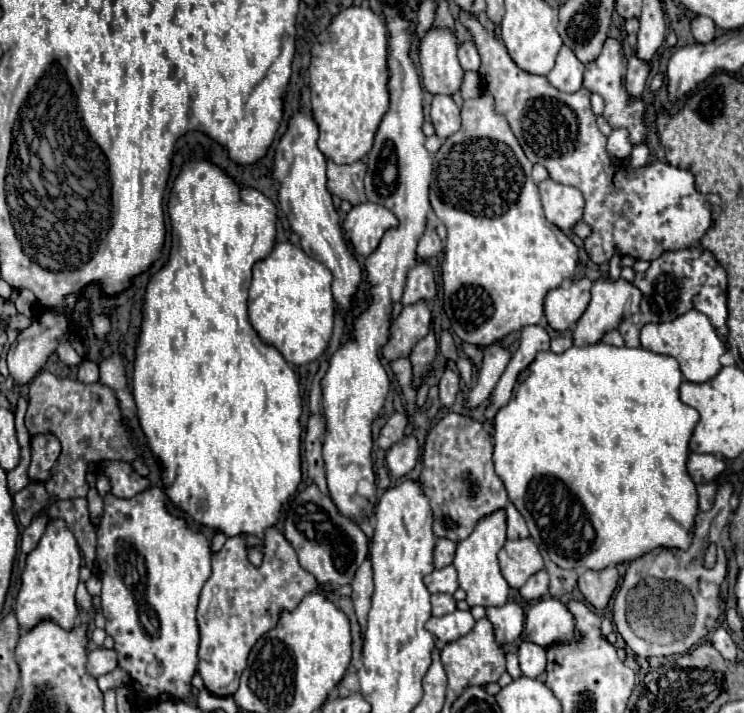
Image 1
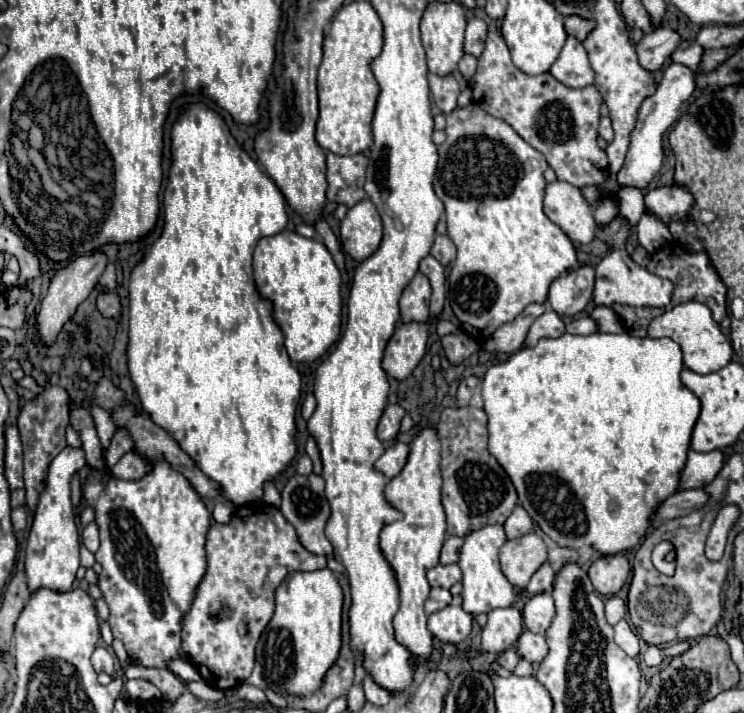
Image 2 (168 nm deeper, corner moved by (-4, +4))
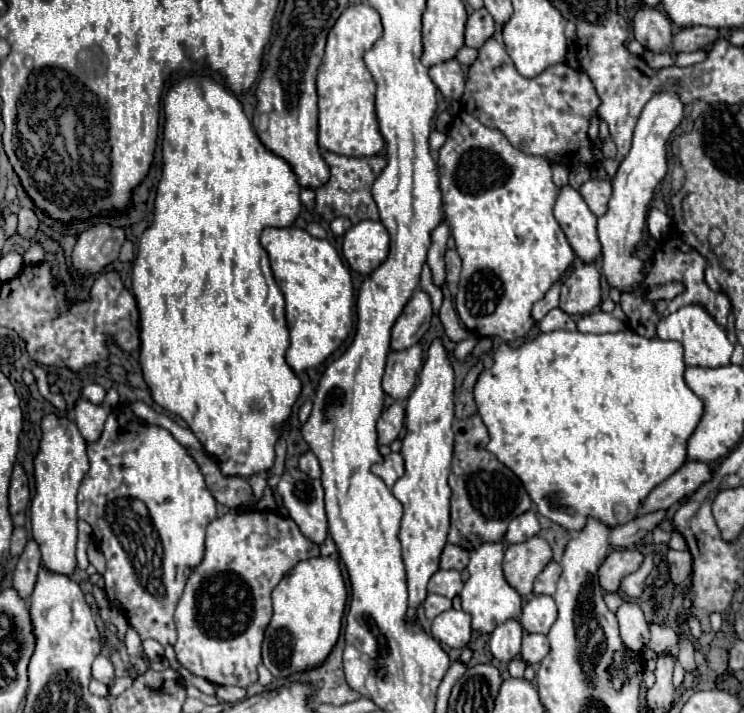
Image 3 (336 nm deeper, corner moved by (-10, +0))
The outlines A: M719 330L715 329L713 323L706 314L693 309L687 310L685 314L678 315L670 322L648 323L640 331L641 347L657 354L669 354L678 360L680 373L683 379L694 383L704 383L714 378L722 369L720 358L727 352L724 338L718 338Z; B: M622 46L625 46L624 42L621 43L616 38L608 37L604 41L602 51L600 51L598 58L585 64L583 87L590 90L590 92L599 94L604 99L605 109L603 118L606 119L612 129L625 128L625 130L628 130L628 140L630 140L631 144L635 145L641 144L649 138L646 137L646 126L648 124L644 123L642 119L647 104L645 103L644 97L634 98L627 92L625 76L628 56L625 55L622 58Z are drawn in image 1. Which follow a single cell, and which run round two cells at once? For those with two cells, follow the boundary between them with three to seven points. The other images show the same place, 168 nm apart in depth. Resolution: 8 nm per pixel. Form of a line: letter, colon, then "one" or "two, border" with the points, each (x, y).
A: one
B: one

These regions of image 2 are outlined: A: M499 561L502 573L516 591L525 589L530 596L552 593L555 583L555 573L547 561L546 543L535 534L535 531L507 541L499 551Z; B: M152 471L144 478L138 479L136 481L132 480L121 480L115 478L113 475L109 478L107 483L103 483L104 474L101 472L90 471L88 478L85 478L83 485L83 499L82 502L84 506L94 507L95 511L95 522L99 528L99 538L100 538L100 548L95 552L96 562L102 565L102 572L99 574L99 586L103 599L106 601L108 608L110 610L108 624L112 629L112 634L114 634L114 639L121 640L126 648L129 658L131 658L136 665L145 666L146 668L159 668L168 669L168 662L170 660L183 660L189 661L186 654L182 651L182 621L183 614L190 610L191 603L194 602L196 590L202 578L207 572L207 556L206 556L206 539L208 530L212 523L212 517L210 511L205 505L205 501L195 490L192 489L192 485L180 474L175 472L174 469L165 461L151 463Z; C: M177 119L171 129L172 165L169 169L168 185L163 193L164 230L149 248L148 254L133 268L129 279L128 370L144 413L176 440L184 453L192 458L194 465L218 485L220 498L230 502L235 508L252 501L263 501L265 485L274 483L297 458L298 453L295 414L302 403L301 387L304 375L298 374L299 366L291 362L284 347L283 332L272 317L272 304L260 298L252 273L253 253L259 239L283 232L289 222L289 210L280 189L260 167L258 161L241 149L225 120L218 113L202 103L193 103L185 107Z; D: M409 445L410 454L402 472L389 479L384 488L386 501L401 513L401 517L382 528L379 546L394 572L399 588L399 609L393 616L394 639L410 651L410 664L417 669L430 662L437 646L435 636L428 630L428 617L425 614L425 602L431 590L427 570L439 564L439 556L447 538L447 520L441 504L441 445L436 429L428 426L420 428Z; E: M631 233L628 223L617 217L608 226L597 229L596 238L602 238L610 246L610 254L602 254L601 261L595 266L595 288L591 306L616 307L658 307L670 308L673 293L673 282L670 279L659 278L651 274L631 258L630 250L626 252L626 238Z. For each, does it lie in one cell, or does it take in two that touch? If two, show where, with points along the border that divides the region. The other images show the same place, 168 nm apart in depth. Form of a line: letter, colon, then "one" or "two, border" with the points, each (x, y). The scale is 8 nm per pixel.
A: two, border (546, 560), (529, 578), (525, 589)
B: one
C: one
D: one
E: one

